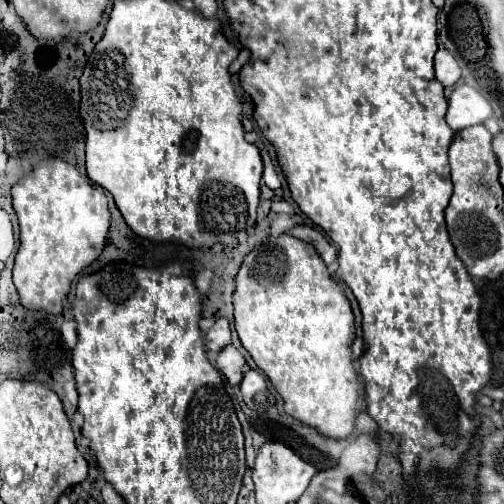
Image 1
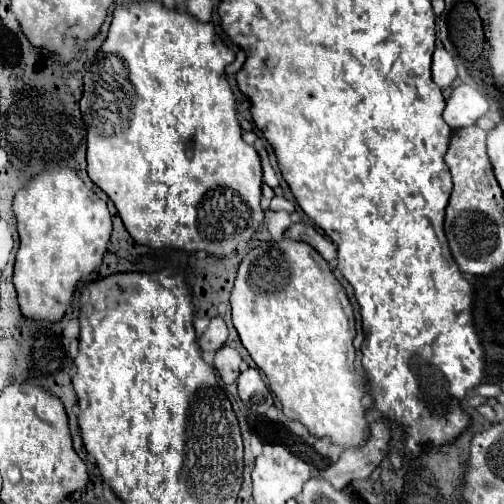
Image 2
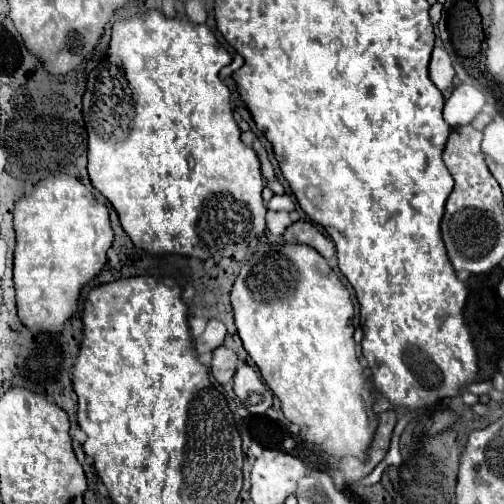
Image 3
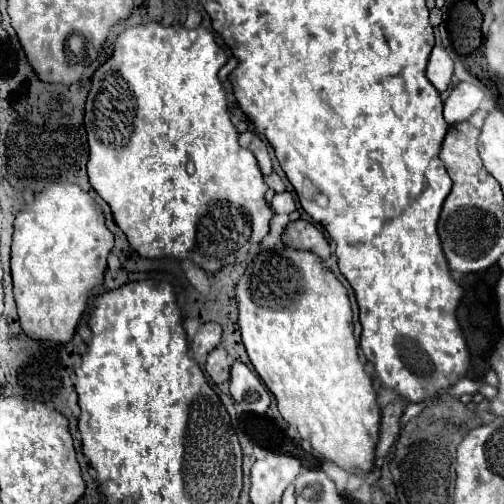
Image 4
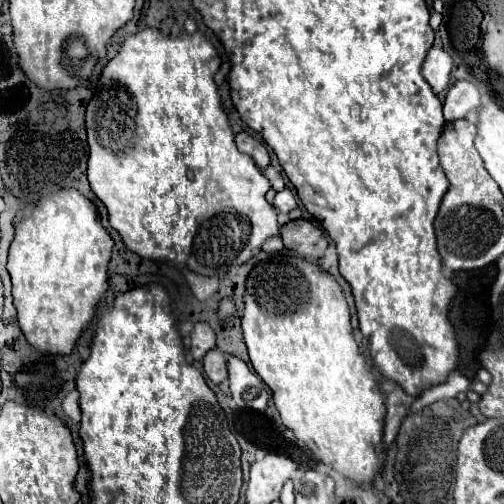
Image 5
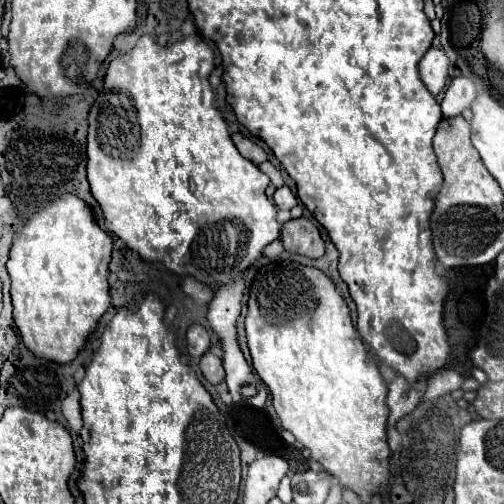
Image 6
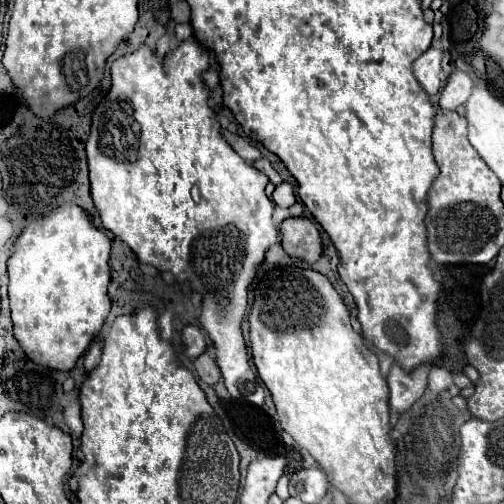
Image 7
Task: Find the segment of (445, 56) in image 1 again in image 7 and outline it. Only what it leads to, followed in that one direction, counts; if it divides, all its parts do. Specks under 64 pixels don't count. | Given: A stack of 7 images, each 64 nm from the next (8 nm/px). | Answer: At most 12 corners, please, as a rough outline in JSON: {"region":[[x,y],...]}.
{"region":[[428,48],[414,76],[430,94],[442,88],[442,50]]}

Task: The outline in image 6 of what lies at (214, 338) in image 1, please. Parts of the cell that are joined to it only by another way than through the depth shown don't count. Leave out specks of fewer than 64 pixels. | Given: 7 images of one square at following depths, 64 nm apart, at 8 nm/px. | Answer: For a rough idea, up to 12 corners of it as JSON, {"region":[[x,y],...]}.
{"region":[[192,324],[186,332],[192,362],[212,346],[210,330]]}

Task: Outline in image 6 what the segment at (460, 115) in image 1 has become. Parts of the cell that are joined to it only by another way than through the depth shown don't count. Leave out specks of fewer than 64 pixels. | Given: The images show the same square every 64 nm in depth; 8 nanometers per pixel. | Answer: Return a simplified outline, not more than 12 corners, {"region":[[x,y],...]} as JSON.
{"region":[[454,78],[442,100],[444,118],[460,116],[476,100],[472,80]]}

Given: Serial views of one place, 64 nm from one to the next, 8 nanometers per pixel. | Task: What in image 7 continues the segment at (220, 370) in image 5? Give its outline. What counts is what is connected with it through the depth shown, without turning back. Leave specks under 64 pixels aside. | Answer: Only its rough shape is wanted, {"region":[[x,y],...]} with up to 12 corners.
{"region":[[210,352],[196,358],[200,380],[214,386],[222,378]]}

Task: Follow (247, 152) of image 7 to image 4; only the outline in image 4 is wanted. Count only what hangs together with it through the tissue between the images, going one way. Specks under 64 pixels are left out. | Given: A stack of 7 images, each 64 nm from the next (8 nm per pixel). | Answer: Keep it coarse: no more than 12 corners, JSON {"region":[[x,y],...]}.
{"region":[[254,132],[240,134],[240,144],[254,152],[264,176],[272,174],[266,144]]}

